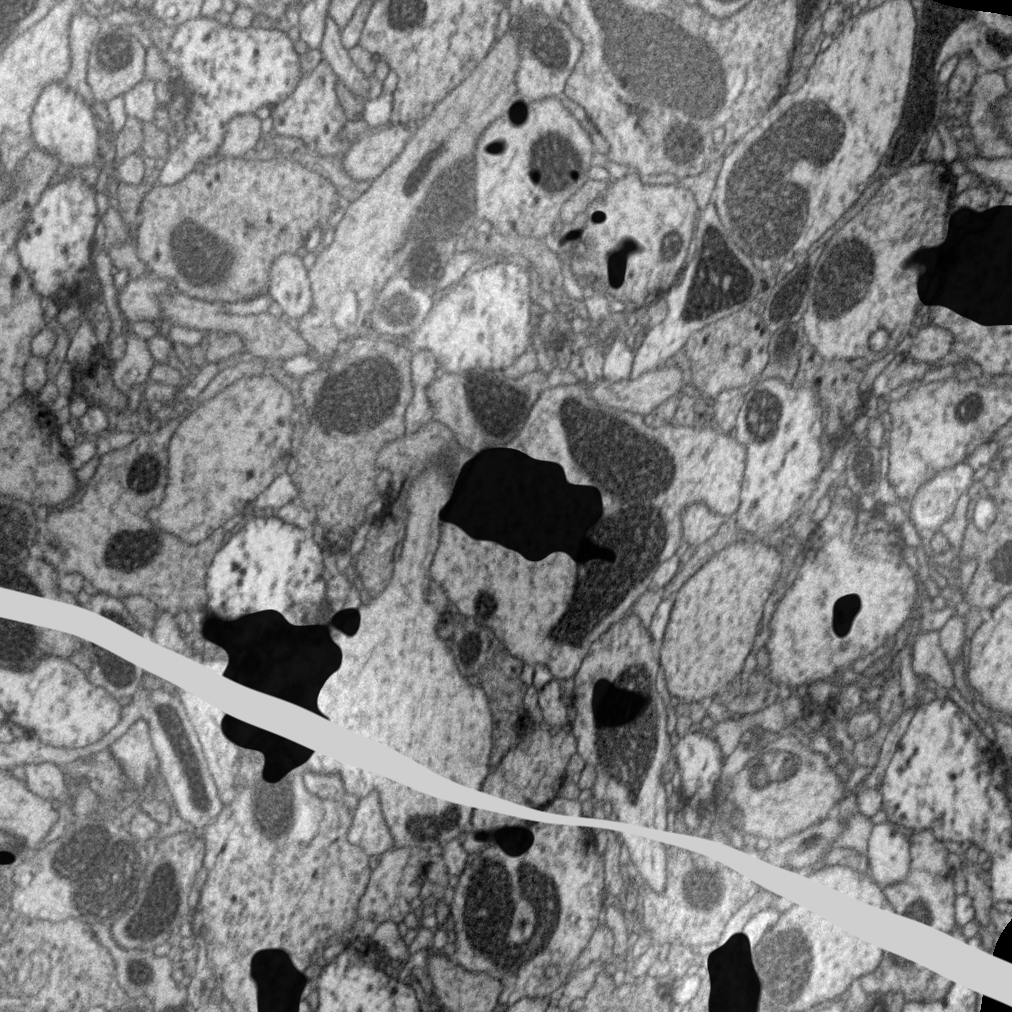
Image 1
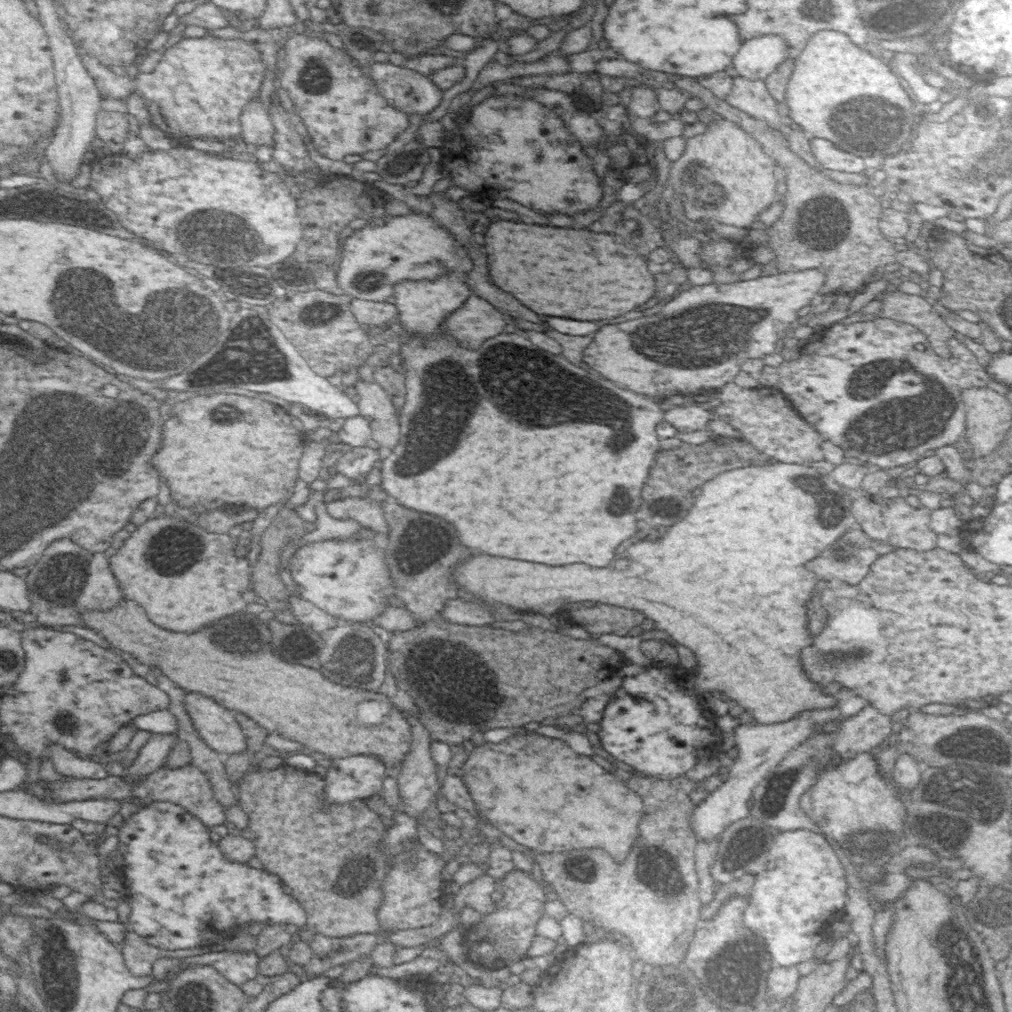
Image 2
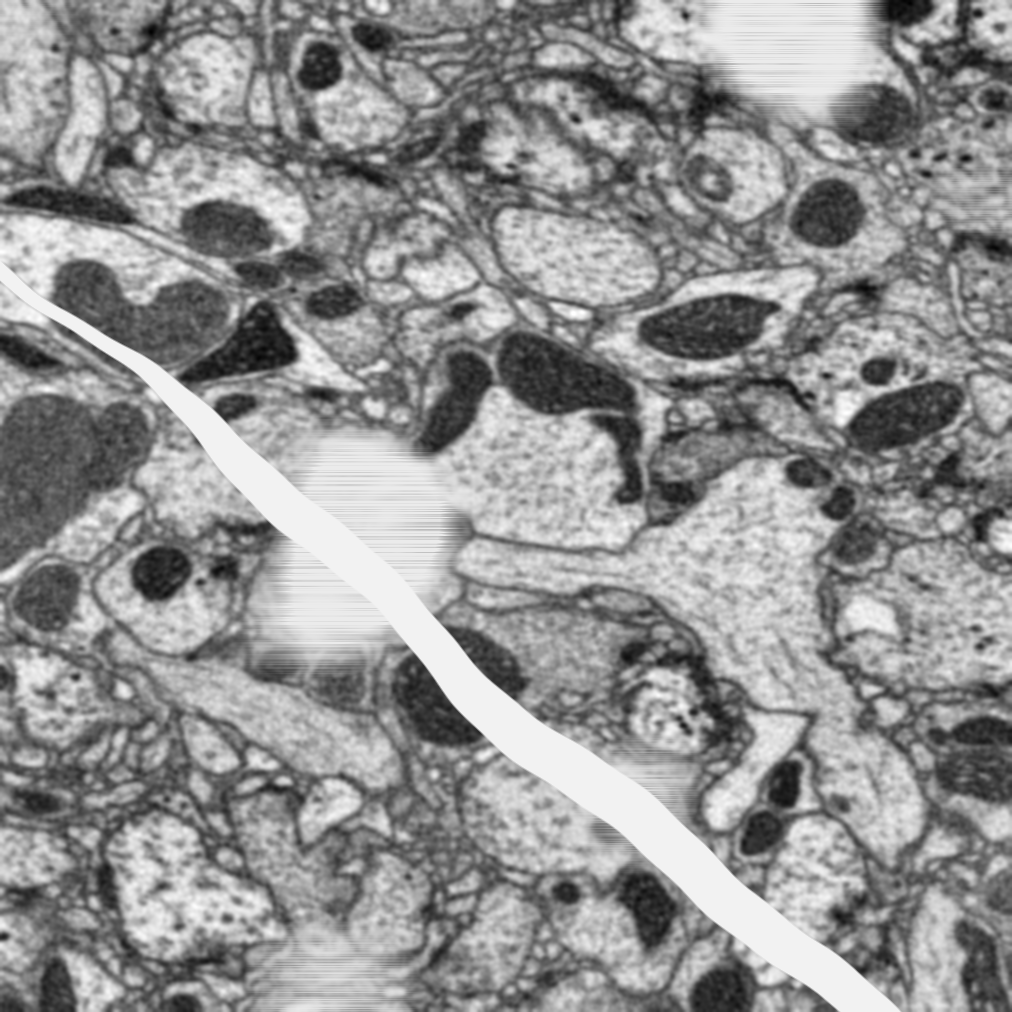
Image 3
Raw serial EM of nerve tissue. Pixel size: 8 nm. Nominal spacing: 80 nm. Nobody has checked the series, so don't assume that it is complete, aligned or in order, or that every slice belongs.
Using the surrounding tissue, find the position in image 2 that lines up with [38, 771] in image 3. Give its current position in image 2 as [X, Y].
[51, 756]

